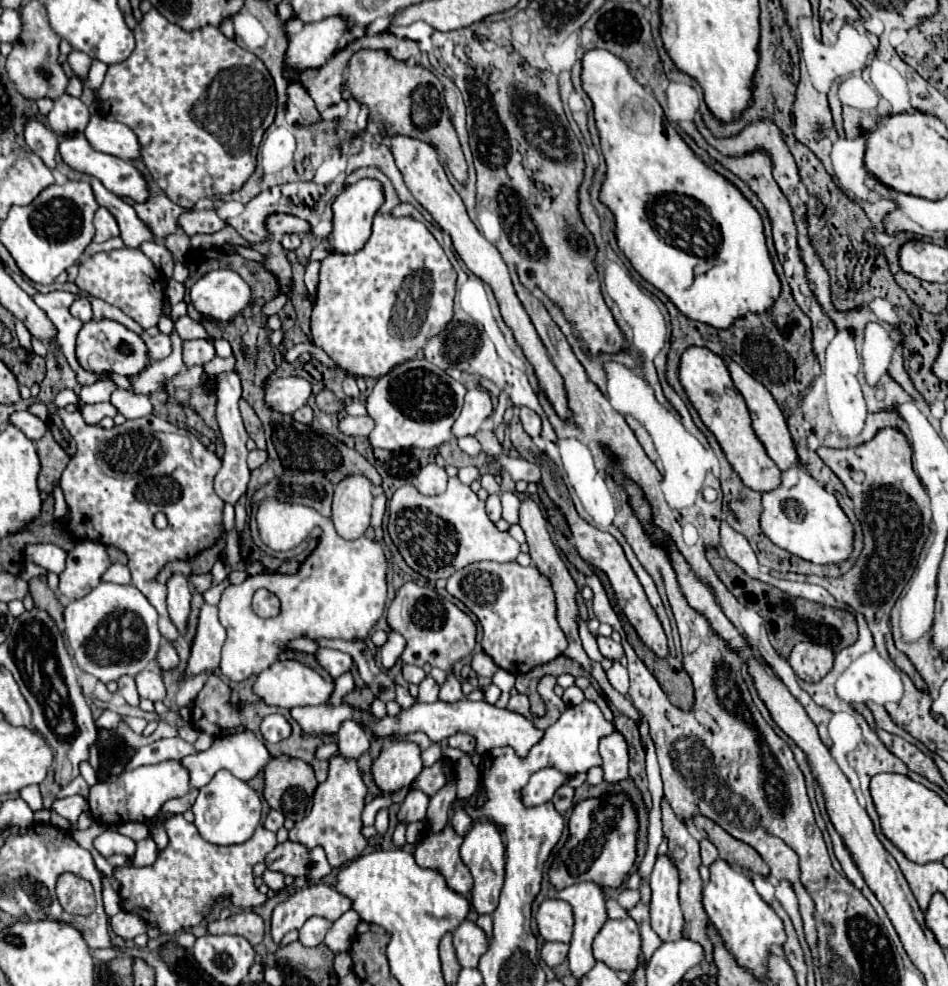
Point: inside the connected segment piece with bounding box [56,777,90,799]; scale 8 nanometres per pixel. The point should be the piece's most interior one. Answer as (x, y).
(77, 787)

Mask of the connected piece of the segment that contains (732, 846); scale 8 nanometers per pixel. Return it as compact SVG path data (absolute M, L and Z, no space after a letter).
M696 815L694 819L694 825L696 829L700 829L702 837L706 837L708 841L714 843L714 847L718 849L720 857L728 863L736 863L740 865L742 869L748 869L748 871L754 871L758 875L768 875L768 865L762 861L762 857L758 855L756 849L752 849L748 843L732 837L730 833L726 833L718 823L710 821L708 817L704 815Z

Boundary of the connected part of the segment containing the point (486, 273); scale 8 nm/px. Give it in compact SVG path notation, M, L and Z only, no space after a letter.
M398 135L398 137L390 137L388 139L388 145L394 153L394 159L396 159L396 165L400 169L400 173L404 175L404 183L408 187L408 191L418 199L418 203L432 215L432 219L442 227L442 231L446 231L450 237L452 237L452 245L456 249L456 253L460 255L460 259L466 263L466 267L476 275L480 277L484 283L488 283L498 299L498 305L500 305L500 313L502 313L502 319L504 323L512 329L514 333L514 339L516 343L520 345L524 357L528 359L528 363L534 367L534 373L536 373L536 379L538 379L538 387L540 391L546 395L546 399L550 401L552 409L556 411L556 415L560 419L570 419L572 413L570 413L570 407L568 407L568 397L566 397L566 389L564 389L564 379L562 375L558 373L558 369L554 367L554 363L550 361L550 355L542 343L542 339L538 337L528 313L524 311L514 287L512 287L512 279L510 279L510 273L508 273L508 267L500 255L500 251L476 229L476 225L472 223L472 219L468 217L466 213L466 207L460 199L460 195L454 191L454 187L450 185L440 161L438 161L438 155L436 151L428 145L428 143L422 143L418 139L412 139L412 137L404 137L404 135Z

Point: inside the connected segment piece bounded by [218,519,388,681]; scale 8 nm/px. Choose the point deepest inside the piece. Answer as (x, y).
(339, 592)

